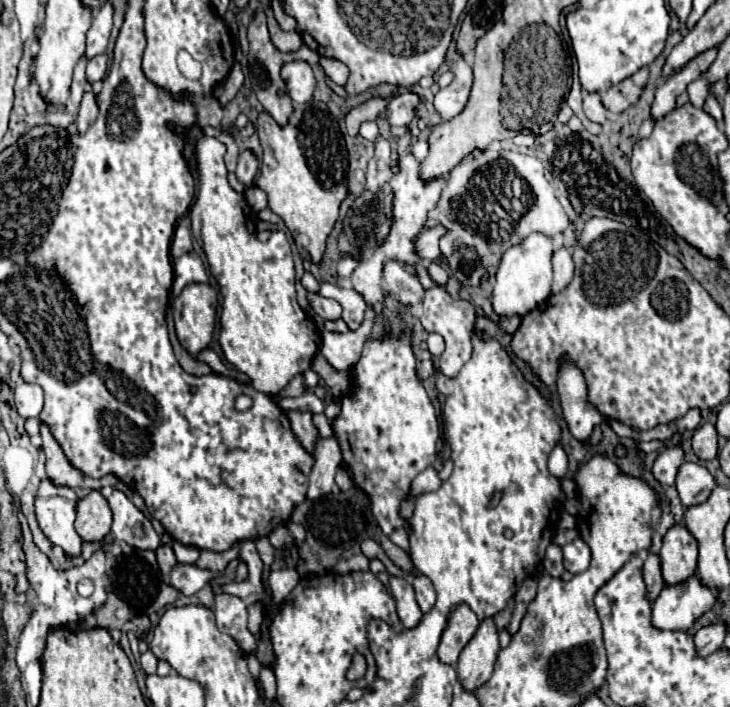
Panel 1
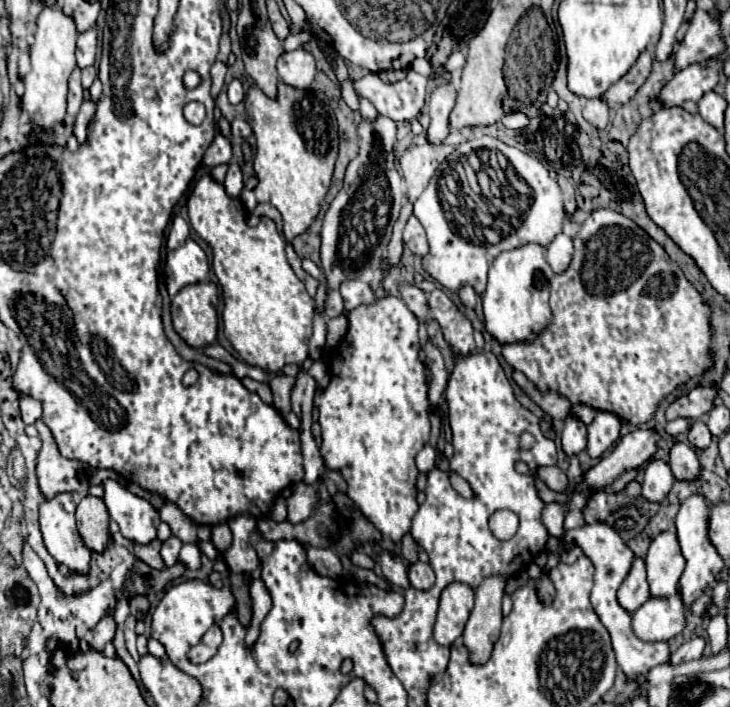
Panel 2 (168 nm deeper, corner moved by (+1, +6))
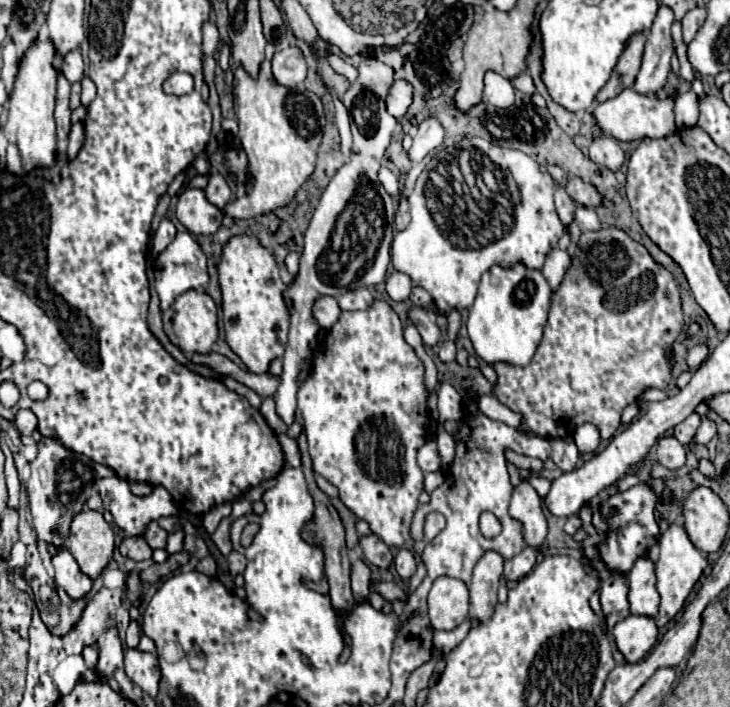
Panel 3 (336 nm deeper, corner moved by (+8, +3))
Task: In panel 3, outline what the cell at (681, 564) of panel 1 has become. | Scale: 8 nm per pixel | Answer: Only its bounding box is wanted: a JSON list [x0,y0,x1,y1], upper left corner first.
[628,555,660,617]

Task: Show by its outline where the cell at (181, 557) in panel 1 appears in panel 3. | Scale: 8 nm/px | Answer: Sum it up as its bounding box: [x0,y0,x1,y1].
[228,551,246,577]

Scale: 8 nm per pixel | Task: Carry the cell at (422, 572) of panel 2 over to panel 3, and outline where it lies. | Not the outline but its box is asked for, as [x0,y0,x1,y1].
[394,549,416,581]

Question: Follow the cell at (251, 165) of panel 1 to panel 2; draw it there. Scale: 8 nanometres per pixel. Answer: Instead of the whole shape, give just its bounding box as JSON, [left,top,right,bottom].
[225,164,243,198]

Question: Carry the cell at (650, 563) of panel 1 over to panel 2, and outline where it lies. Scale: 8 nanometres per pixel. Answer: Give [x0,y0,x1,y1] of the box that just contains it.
[617,558,649,612]

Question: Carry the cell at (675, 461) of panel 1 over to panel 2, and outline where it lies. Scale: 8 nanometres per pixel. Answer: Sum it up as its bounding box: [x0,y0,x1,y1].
[641,460,673,502]

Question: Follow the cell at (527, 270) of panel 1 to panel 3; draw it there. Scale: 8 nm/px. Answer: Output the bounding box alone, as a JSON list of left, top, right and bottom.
[468,263,550,365]

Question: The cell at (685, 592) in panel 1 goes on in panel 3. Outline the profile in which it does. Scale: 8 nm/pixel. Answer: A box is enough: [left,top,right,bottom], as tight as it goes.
[612,615,658,663]

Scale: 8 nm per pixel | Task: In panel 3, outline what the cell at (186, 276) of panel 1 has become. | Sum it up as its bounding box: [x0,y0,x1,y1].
[154,231,208,311]

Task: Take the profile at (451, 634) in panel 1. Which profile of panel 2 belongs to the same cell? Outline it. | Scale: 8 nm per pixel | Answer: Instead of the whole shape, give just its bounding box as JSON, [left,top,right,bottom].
[435,582,475,646]

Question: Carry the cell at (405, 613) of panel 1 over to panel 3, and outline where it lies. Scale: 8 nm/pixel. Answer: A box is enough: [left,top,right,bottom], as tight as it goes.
[360,535,394,569]

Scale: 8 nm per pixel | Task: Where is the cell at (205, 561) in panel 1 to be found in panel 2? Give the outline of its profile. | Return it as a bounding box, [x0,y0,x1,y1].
[211,522,233,552]

